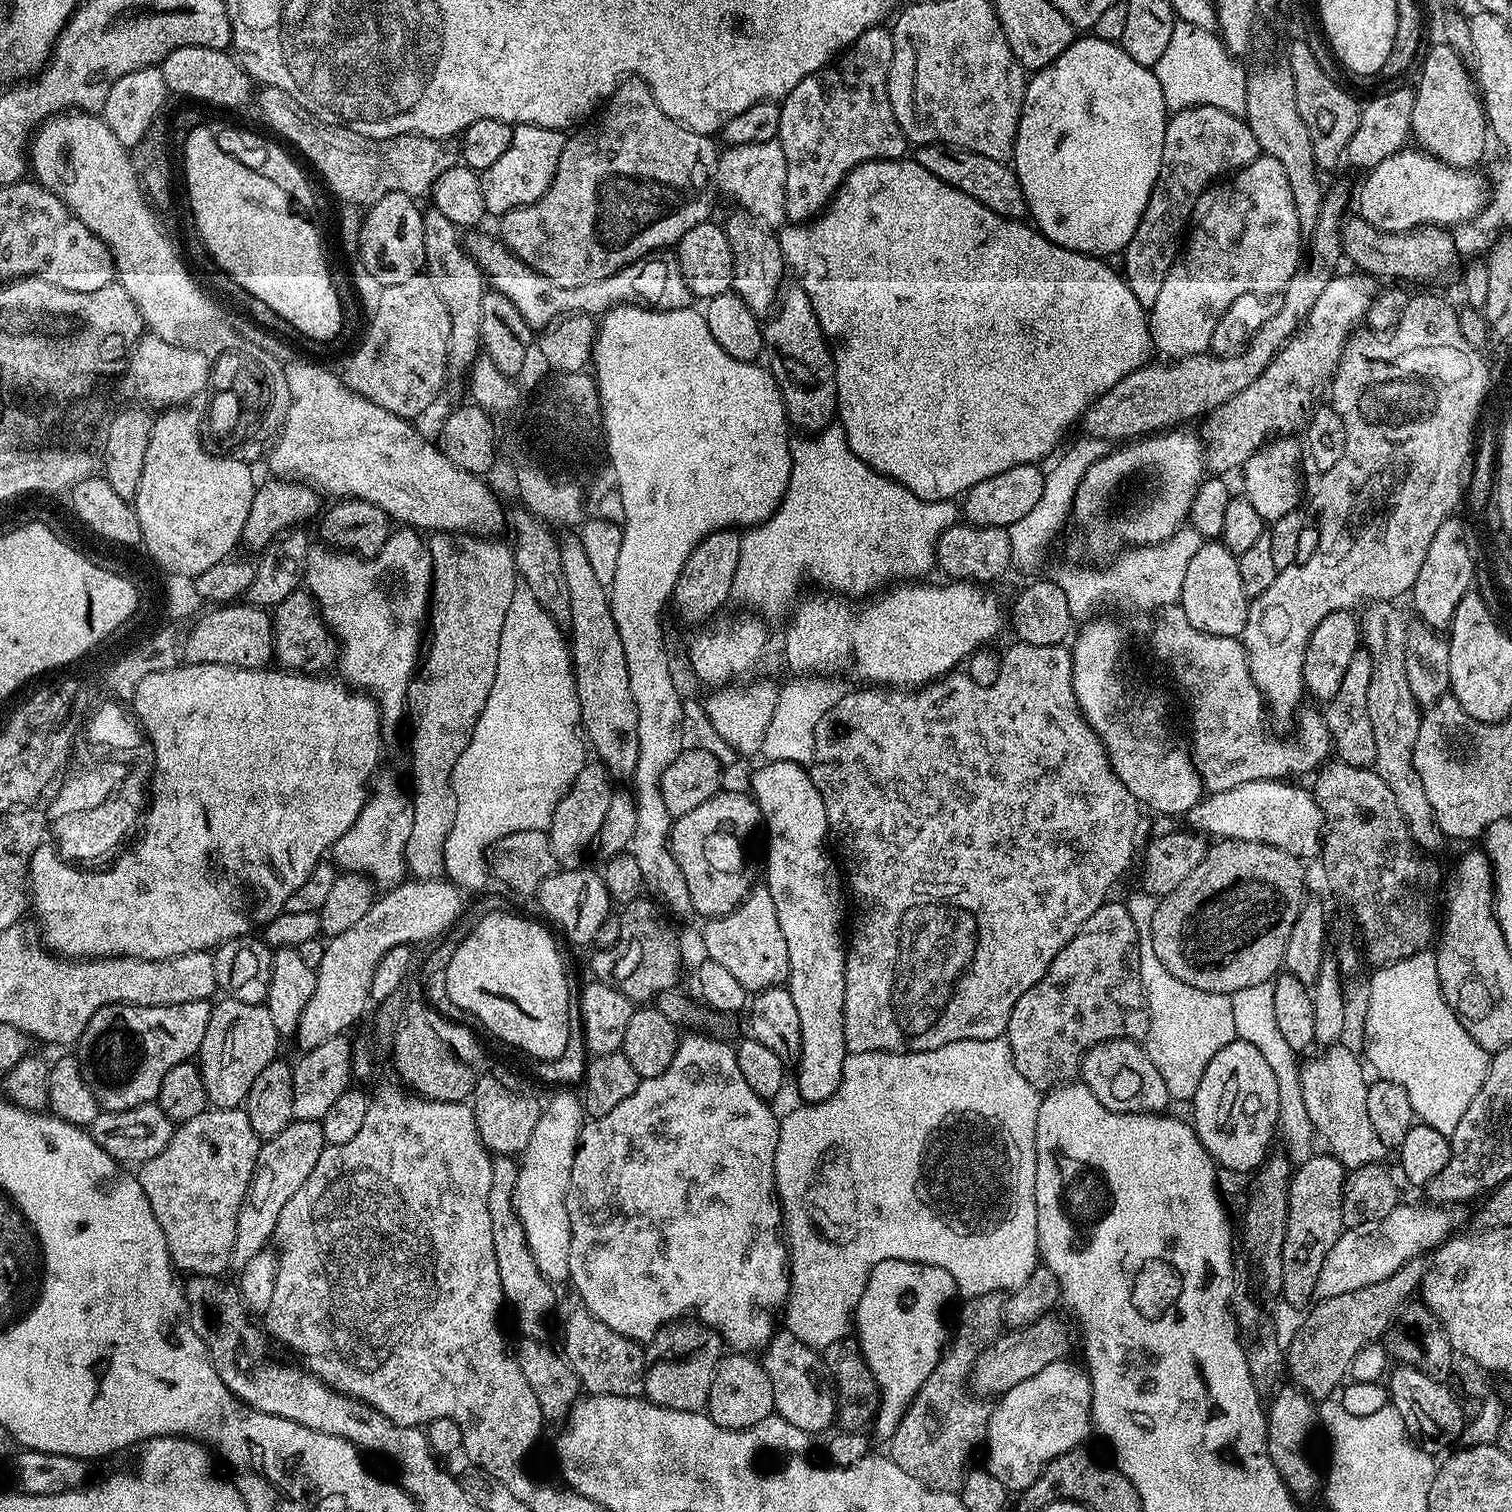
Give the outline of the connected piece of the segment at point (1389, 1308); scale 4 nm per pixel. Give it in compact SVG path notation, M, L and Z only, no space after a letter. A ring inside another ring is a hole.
M1423 1259L1411 1260L1406 1262L1406 1266L1402 1266L1394 1274L1390 1274L1390 1278L1386 1278L1382 1282L1371 1284L1362 1290L1338 1294L1334 1298L1317 1299L1307 1309L1307 1311L1309 1310L1308 1317L1301 1322L1296 1337L1289 1344L1287 1341L1286 1344L1286 1372L1289 1377L1292 1375L1291 1383L1307 1396L1312 1397L1313 1401L1319 1402L1329 1399L1345 1383L1351 1370L1351 1363L1358 1350L1362 1350L1368 1343L1379 1341L1396 1323L1405 1305L1419 1293L1425 1271L1426 1264ZM1316 1363L1320 1363L1320 1388L1316 1388Z

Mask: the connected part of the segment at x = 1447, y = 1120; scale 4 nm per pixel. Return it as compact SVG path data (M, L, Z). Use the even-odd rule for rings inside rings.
M1431 951L1418 952L1405 960L1377 967L1372 973L1372 981L1368 984L1368 1009L1364 1012L1364 1036L1368 1041L1364 1044L1363 1055L1366 1060L1368 1055L1367 1063L1370 1068L1372 1063L1379 1079L1398 1082L1398 1086L1406 1090L1419 1123L1434 1126L1438 1134L1451 1138L1458 1122L1462 1122L1462 1114L1466 1114L1466 1106L1474 1102L1474 1094L1478 1094L1486 1082L1489 1053L1473 1042L1452 1007L1444 1001L1436 973L1436 958Z

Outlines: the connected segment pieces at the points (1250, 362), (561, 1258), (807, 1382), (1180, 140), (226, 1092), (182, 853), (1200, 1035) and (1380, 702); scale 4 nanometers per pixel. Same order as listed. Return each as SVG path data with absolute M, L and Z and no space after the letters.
M1336 184L1331 189L1330 187L1325 191L1324 200L1320 204L1320 213L1318 214L1318 226L1314 226L1314 234L1310 237L1310 244L1312 244L1312 257L1305 259L1303 261L1302 267L1296 271L1294 274L1294 278L1290 278L1290 282L1286 287L1284 287L1282 293L1282 299L1284 299L1284 305L1281 303L1279 307L1276 309L1275 316L1272 316L1266 320L1266 322L1262 323L1262 326L1253 331L1250 336L1250 343L1245 347L1243 350L1236 352L1235 355L1225 356L1221 359L1220 356L1215 354L1209 354L1208 352L1199 352L1198 354L1194 354L1193 356L1184 356L1180 360L1172 360L1171 362L1160 362L1164 364L1156 364L1157 362L1149 362L1144 364L1138 370L1134 370L1130 374L1126 374L1126 378L1122 378L1122 382L1118 382L1114 386L1110 386L1110 390L1106 390L1106 394L1102 394L1095 400L1091 406L1084 411L1082 417L1082 425L1084 424L1084 428L1089 437L1098 439L1098 440L1107 440L1109 442L1115 442L1115 440L1120 440L1116 442L1128 442L1131 441L1133 438L1140 438L1143 437L1145 434L1155 434L1161 430L1172 430L1175 429L1177 426L1183 425L1180 424L1183 420L1188 420L1191 416L1200 416L1203 417L1205 414L1212 411L1213 408L1220 407L1221 404L1225 404L1227 400L1230 398L1234 398L1234 394L1238 394L1242 390L1246 390L1250 385L1257 380L1258 377L1262 374L1264 370L1266 370L1266 366L1270 366L1270 362L1275 358L1278 354L1278 350L1282 350L1282 346L1286 343L1289 338L1294 335L1299 329L1301 324L1303 324L1304 320L1310 314L1310 310L1314 306L1314 302L1318 302L1319 296L1322 294L1322 290L1326 290L1326 282L1330 282L1332 277L1337 275L1338 269L1336 268L1340 264L1340 260L1342 261L1342 257L1344 256L1344 247L1342 246L1342 242L1340 241L1340 225L1342 221L1345 219L1346 211L1344 212L1344 207L1348 204L1348 188L1344 184Z
M560 1090L549 1104L543 1105L538 1126L534 1126L534 1134L530 1134L530 1142L526 1142L526 1150L518 1157L518 1178L514 1182L512 1201L514 1210L522 1222L522 1230L526 1234L526 1242L530 1246L530 1254L534 1254L534 1262L538 1262L538 1270L550 1282L568 1280L570 1270L570 1214L566 1214L566 1194L570 1190L570 1174L574 1170L574 1158L580 1145L580 1131L586 1123L586 1113L579 1095L571 1096L571 1091Z
M780 1330L762 1349L762 1363L774 1390L775 1415L786 1418L790 1426L798 1426L798 1430L809 1434L824 1432L837 1423L838 1400L833 1385L825 1379L826 1372L817 1349L806 1346L806 1342L794 1338L787 1330Z
M1187 108L1169 115L1156 189L1152 191L1138 222L1138 230L1134 230L1134 238L1130 238L1122 253L1123 278L1130 290L1134 290L1134 298L1138 298L1146 310L1154 306L1166 274L1178 259L1197 197L1220 177L1244 168L1258 158L1255 149L1248 150L1248 144L1250 133L1247 121L1221 108Z
M224 998L221 1004L213 1003L206 1038L202 1038L198 1053L198 1067L202 1082L206 1082L209 1105L241 1107L258 1074L277 1059L280 1043L281 1034L274 1030L274 1021L264 1004L247 1004L231 998Z
M184 662L171 670L162 670L162 674L146 674L146 678L138 682L136 691L130 697L130 704L140 707L144 724L148 724L148 729L154 732L156 752L160 756L160 776L156 776L156 805L152 817L145 821L143 839L139 839L129 860L116 861L113 869L106 874L76 876L76 872L68 872L68 868L64 868L64 864L60 864L60 860L56 860L56 856L52 856L52 852L42 845L34 850L29 862L30 908L32 912L36 911L44 927L43 943L57 956L133 956L139 960L165 960L187 952L215 950L228 940L249 935L280 915L286 906L286 898L290 898L290 894L294 894L294 890L298 890L298 886L310 878L310 870L314 870L314 866L321 863L326 853L336 845L338 838L350 830L368 798L370 781L381 767L380 755L384 752L384 744L380 741L380 707L371 696L353 690L343 679L327 680L324 674L272 671Z
M1147 890L1139 891L1127 897L1126 903L1130 918L1134 918L1136 941L1140 944L1140 981L1150 1018L1148 1034L1142 1045L1159 1071L1171 1099L1190 1102L1198 1094L1198 1082L1202 1082L1202 1074L1210 1058L1214 1058L1222 1046L1237 1039L1232 997L1194 990L1194 986L1186 986L1186 982L1178 982L1178 978L1174 978L1174 974L1170 974L1170 970L1158 962L1152 941L1152 923L1158 900Z
M1377 601L1375 604L1367 605L1361 611L1364 613L1359 613L1358 616L1362 648L1370 654L1372 659L1370 694L1366 694L1366 706L1370 710L1370 726L1374 726L1374 750L1376 751L1374 770L1380 775L1382 782L1386 782L1390 794L1394 794L1394 802L1398 802L1398 810L1402 810L1402 818L1408 827L1408 834L1425 853L1436 854L1436 851L1446 843L1446 837L1430 810L1426 790L1422 790L1422 778L1418 778L1418 770L1414 770L1414 741L1418 738L1422 712L1414 694L1410 694L1410 682L1406 678L1406 654L1410 630L1404 626L1403 618L1396 613L1396 607L1397 605L1392 602Z

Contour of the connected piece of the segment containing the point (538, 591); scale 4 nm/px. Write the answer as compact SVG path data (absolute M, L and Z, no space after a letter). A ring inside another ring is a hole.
M523 506L515 507L507 509L506 528L513 532L510 547L519 579L530 586L530 594L538 598L538 606L542 606L542 610L546 610L546 614L550 614L556 624L571 625L570 594L566 590L566 578L562 574L561 543L558 540L556 542L549 525L539 516Z

